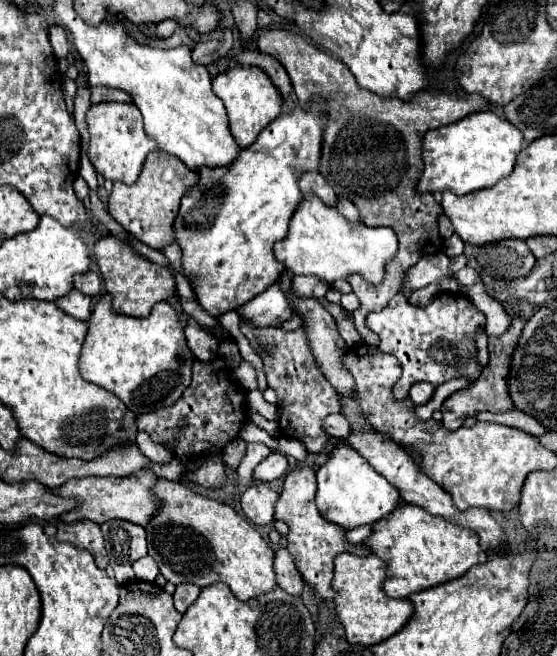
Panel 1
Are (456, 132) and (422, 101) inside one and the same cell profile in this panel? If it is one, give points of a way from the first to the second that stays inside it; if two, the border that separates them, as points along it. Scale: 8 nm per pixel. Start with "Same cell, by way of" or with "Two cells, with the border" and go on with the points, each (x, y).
Two cells, with the border (423, 139), (428, 131), (439, 129), (444, 125), (450, 125), (450, 123), (456, 123), (456, 121), (475, 112)

